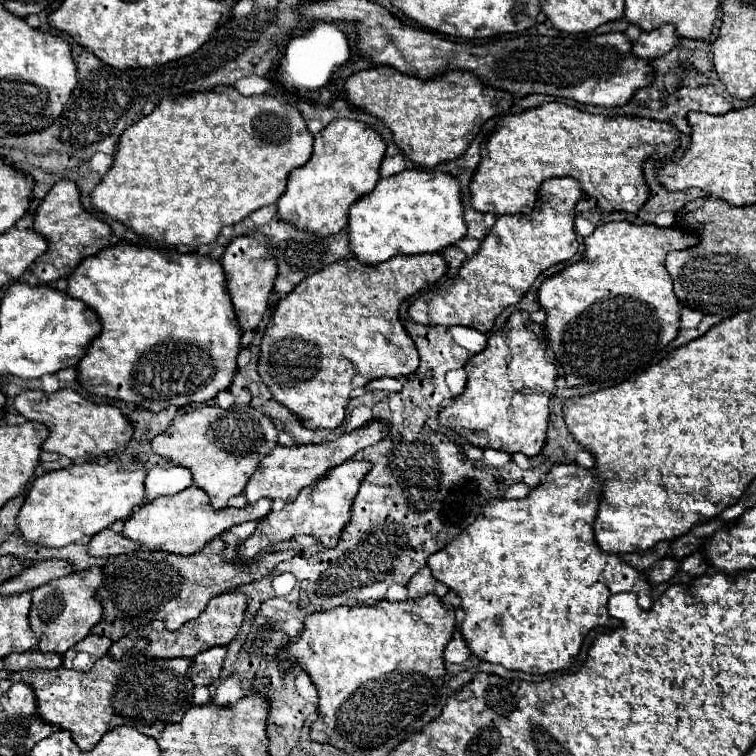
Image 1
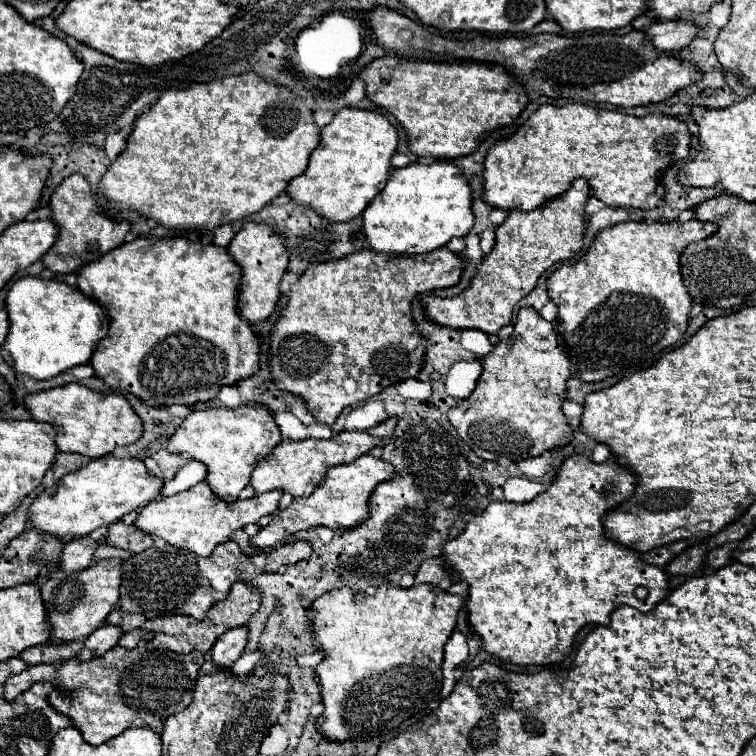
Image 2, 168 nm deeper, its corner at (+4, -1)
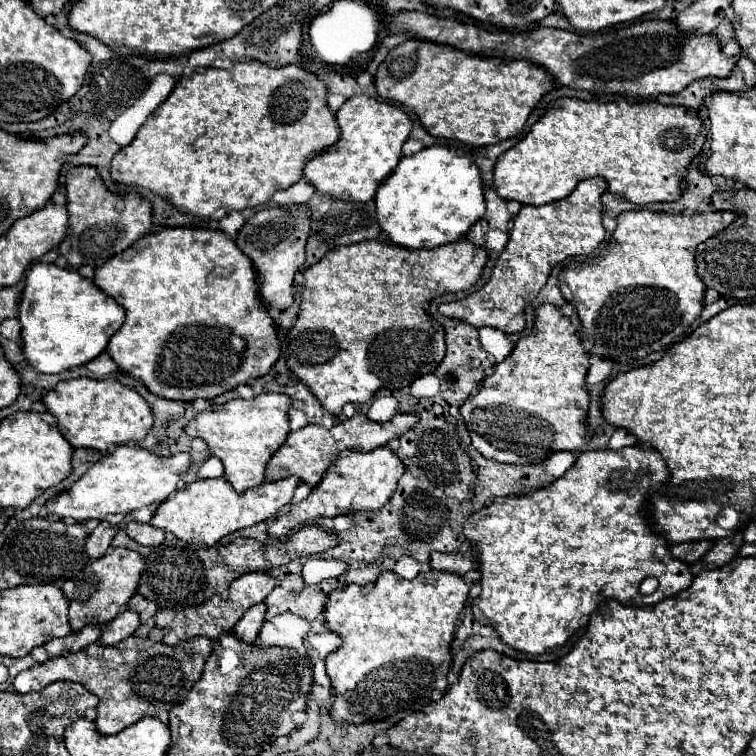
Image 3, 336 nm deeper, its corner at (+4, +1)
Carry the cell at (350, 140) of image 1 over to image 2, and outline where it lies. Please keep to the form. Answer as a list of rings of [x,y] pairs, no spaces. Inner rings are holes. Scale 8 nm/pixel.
[[[342,108],[334,120],[322,128],[320,144],[310,154],[306,172],[288,182],[286,194],[296,206],[312,208],[328,222],[348,222],[360,216],[386,186],[396,144],[398,132],[380,112]]]

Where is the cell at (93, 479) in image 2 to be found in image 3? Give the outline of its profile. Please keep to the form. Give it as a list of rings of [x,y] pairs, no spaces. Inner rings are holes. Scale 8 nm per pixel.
[[[120,444],[112,454],[104,456],[78,482],[74,482],[70,490],[58,494],[54,500],[48,500],[46,508],[50,516],[68,522],[84,522],[88,518],[104,520],[108,514],[132,512],[154,502],[164,502],[178,488],[178,482],[184,480],[190,464],[192,456],[188,452],[178,452],[164,458],[144,448]]]

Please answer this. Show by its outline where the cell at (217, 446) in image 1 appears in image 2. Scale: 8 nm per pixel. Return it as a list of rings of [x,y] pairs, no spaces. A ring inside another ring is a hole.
[[[240,406],[240,408],[208,408],[190,412],[176,432],[168,438],[166,450],[192,460],[200,460],[206,466],[206,484],[212,492],[224,500],[234,502],[238,494],[250,482],[254,466],[266,458],[280,442],[280,430],[268,408]]]

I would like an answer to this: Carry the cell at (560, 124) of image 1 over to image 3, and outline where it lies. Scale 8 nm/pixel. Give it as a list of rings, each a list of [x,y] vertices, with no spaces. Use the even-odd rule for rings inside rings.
[[[560,98],[552,108],[532,126],[516,146],[498,156],[494,168],[494,186],[498,196],[506,200],[518,200],[520,204],[542,206],[572,194],[578,182],[590,176],[602,176],[608,182],[608,192],[622,194],[626,200],[646,206],[652,202],[674,202],[684,190],[684,172],[692,158],[704,146],[704,124],[698,114],[684,106],[664,106],[656,100],[628,102],[616,98],[610,102]]]

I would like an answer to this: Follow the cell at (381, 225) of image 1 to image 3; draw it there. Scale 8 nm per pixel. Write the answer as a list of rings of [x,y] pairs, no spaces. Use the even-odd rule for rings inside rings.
[[[444,144],[402,156],[396,170],[378,188],[376,210],[384,236],[398,246],[436,248],[456,242],[486,212],[480,168],[470,154],[460,154],[454,146]]]

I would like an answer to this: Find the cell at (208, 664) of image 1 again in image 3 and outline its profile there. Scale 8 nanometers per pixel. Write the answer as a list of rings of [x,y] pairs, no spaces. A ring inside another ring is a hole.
[[[260,602],[260,604],[256,604],[256,606],[252,606],[242,618],[240,618],[240,622],[234,626],[234,634],[236,636],[240,636],[244,642],[254,642],[256,638],[258,638],[258,632],[260,632],[260,628],[262,628],[262,624],[264,624],[264,618],[266,616],[266,604],[264,602]]]

